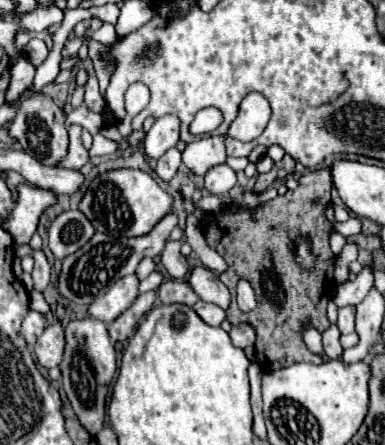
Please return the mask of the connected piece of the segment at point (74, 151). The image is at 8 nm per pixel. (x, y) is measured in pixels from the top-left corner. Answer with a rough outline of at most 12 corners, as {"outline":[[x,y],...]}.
{"outline":[[68,127],[68,153],[56,167],[80,169],[88,161],[82,127]]}

